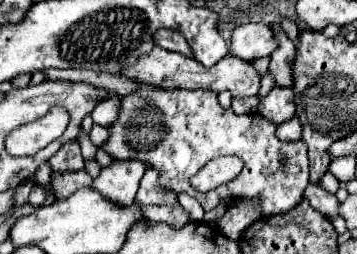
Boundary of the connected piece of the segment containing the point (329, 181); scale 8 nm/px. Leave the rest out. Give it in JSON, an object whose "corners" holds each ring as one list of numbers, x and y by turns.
{"corners":[[327,171,321,178,319,185,327,192,335,194,339,188,339,181,331,172]]}

